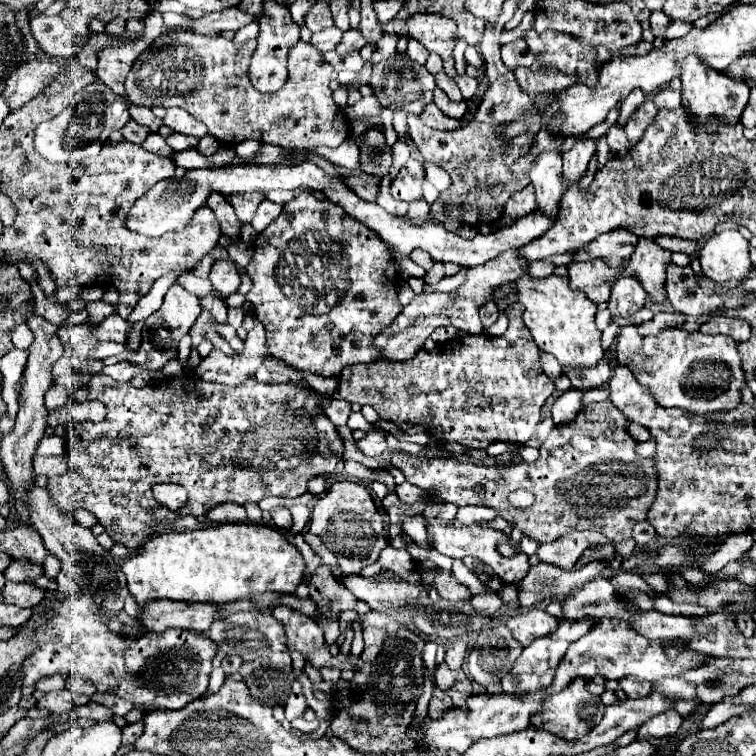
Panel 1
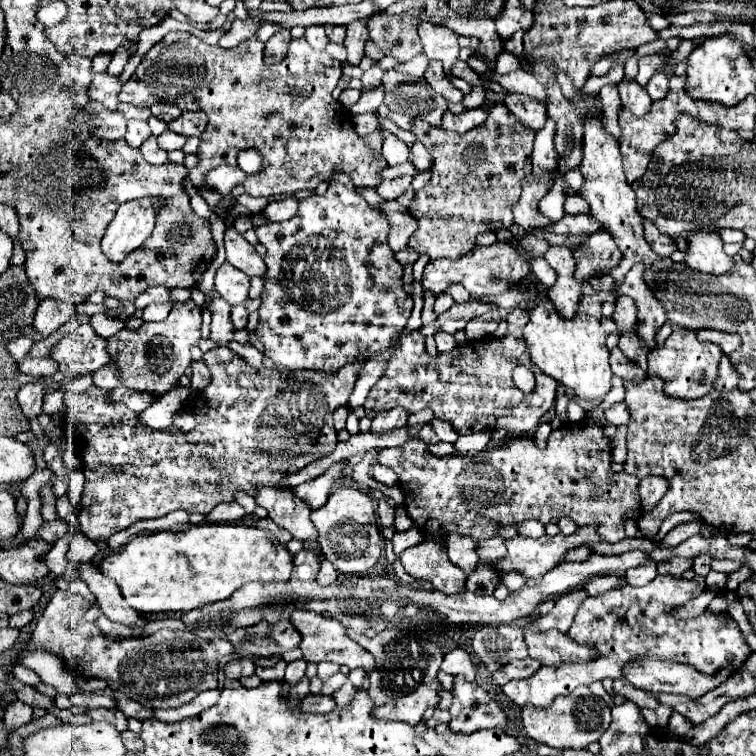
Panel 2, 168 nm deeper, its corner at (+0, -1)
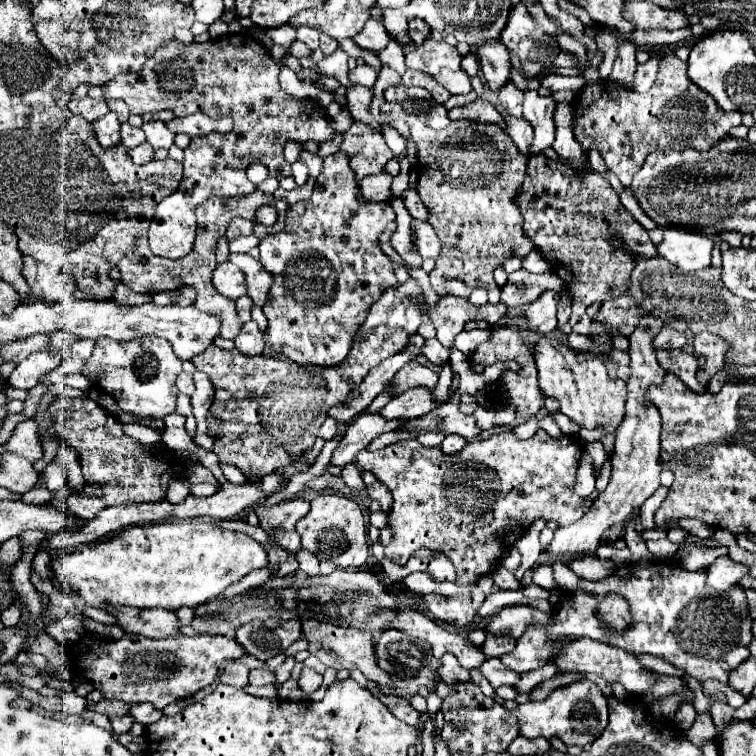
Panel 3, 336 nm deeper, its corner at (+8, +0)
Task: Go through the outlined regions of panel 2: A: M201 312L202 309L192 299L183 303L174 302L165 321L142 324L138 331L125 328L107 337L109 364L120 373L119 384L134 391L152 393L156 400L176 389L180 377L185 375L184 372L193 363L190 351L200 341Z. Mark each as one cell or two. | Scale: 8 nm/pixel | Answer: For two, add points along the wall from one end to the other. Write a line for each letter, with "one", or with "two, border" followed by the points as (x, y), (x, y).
A: one

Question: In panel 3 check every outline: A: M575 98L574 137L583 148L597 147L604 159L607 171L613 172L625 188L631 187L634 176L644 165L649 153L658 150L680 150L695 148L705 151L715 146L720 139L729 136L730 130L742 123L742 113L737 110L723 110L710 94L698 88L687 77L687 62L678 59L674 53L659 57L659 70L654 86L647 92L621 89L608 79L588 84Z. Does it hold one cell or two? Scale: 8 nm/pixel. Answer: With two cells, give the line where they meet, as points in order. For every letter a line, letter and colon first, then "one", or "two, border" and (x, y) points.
A: one

